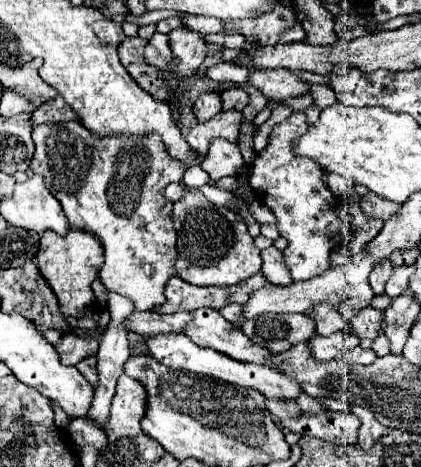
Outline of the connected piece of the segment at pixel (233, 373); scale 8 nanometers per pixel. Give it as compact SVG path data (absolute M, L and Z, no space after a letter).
M159 334L159 336L153 336L153 338L147 338L147 348L149 348L149 352L151 352L151 356L155 360L159 360L161 364L165 364L169 368L183 368L183 370L189 370L189 372L213 376L213 378L225 380L229 384L237 384L237 386L245 386L245 388L257 390L265 398L273 398L273 400L297 400L297 396L303 394L303 388L299 386L299 382L291 380L287 374L277 372L273 368L267 368L267 366L239 364L237 360L229 360L229 356L223 356L221 352L199 348L185 334L179 334L179 336Z

